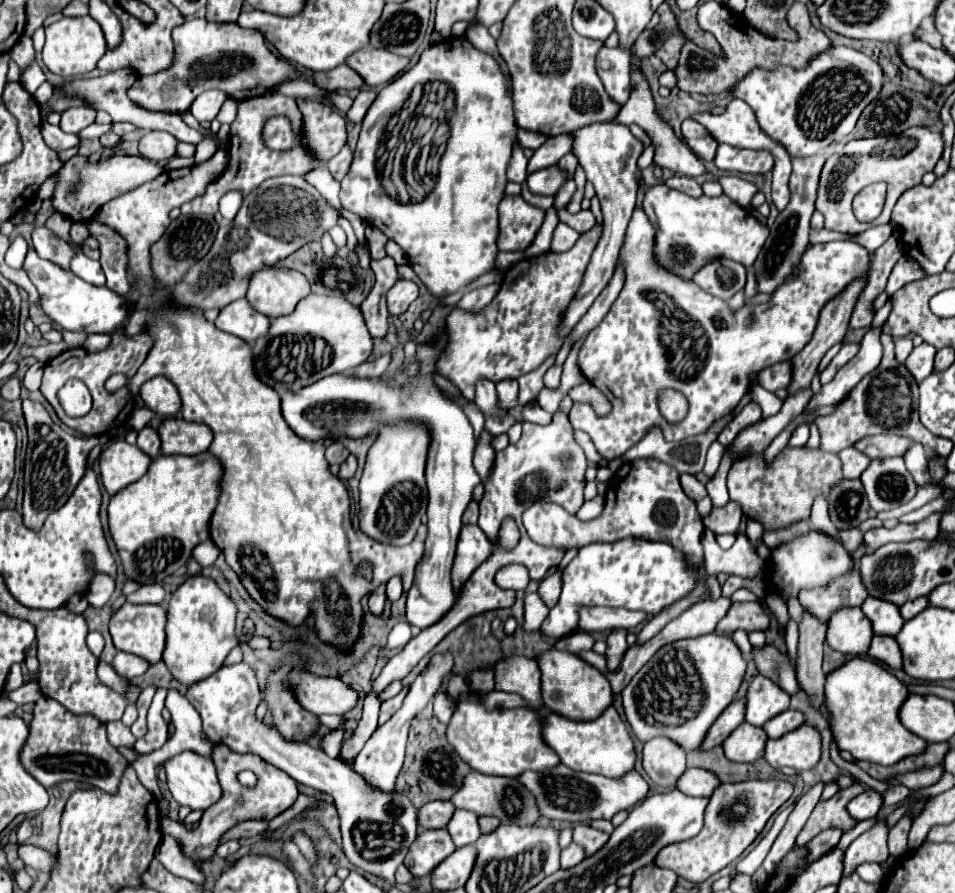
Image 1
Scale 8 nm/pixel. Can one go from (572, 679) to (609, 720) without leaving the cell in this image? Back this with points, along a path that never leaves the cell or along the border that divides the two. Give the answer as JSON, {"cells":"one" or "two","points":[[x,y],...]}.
{"cells":"two","points":[[544,711],[557,713],[562,717],[571,719],[572,721],[593,721],[600,717],[601,712],[604,712],[610,705],[613,705]]}

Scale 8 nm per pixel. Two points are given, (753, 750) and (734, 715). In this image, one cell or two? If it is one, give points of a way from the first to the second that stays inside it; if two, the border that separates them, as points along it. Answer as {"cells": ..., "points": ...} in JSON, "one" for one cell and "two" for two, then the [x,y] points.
{"cells":"two","points":[[721,746],[726,737],[745,720]]}

